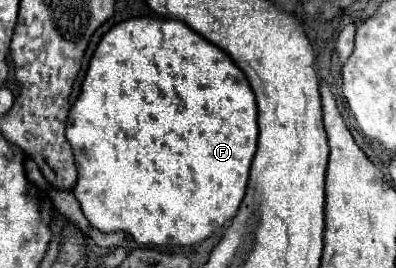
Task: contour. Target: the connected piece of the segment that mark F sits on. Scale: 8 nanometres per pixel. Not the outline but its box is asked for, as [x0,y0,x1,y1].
[66,16,258,246]

